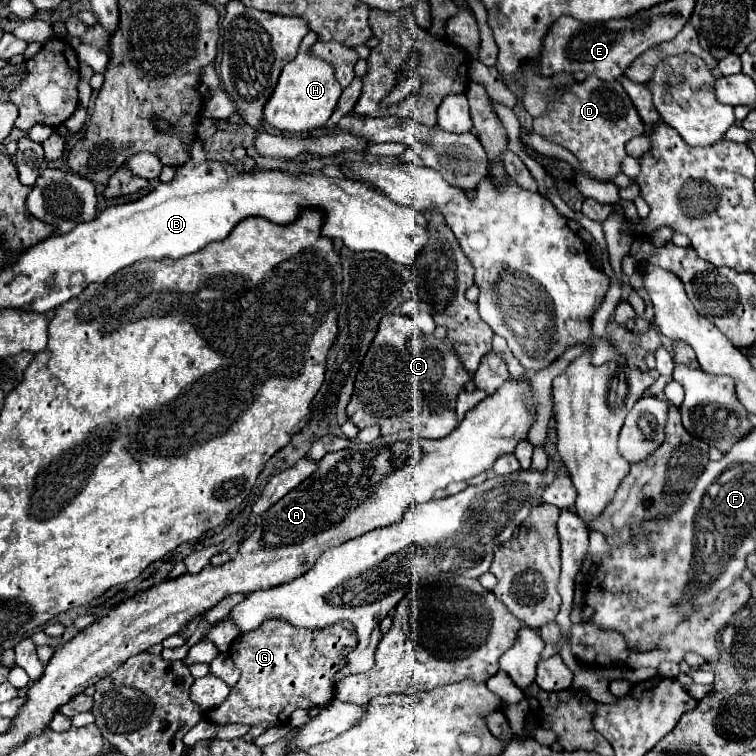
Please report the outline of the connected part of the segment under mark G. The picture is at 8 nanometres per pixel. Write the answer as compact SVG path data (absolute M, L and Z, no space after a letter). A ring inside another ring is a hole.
M268 620L260 628L241 634L236 639L234 646L242 646L232 650L232 660L240 668L242 676L236 682L236 686L230 690L228 698L214 710L208 710L206 716L214 724L230 724L240 722L248 724L250 730L244 736L246 742L254 742L258 736L262 736L268 728L286 724L294 710L298 708L322 708L334 698L334 684L332 678L336 670L342 670L342 664L346 662L346 656L358 646L358 634L350 622L336 622L332 626L326 626L324 630L308 630L308 628L296 628L290 626L284 620Z

